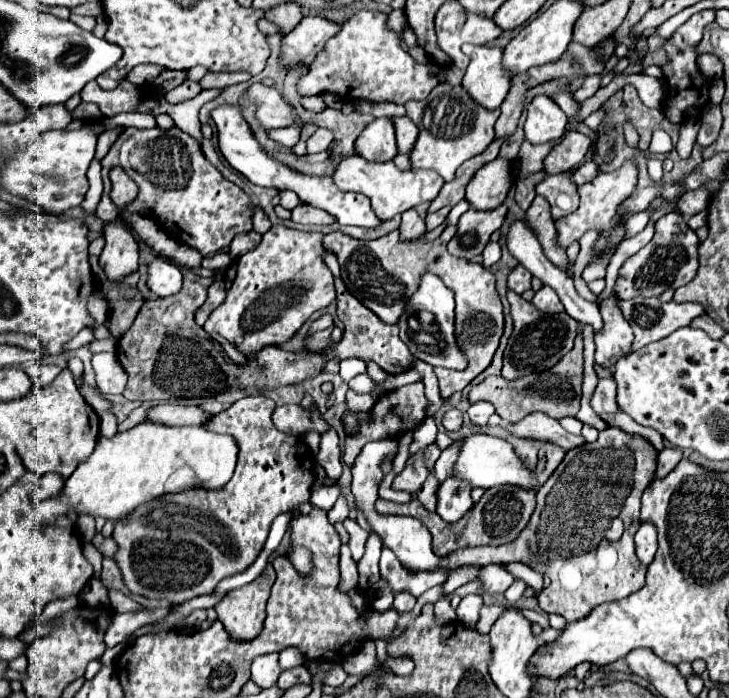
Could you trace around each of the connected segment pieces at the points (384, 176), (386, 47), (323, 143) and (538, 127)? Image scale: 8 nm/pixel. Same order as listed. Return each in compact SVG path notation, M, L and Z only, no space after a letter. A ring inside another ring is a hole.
M354 154L344 158L339 167L333 173L333 183L343 191L355 191L363 193L371 199L373 211L379 215L379 219L387 221L395 217L397 213L403 213L411 207L417 207L421 203L433 201L443 185L443 179L431 171L431 169L419 169L419 171L399 171L393 161L385 163L367 163L367 160Z
M365 9L355 13L349 21L345 21L341 25L341 31L325 45L321 55L315 57L315 61L309 67L309 73L299 79L299 93L301 95L319 95L319 93L331 91L331 93L341 95L341 99L345 103L351 103L355 99L367 99L371 103L389 101L389 103L405 105L411 99L425 99L439 81L435 77L431 77L431 73L427 71L427 65L417 63L407 51L401 49L399 35L389 31L385 27L385 21L387 21L385 13L365 11Z
M321 127L321 129L317 129L309 137L309 141L307 141L307 153L321 153L321 151L325 151L331 145L331 141L333 141L333 133L329 129Z
M537 95L527 107L525 139L533 145L559 141L565 133L567 115L547 95Z

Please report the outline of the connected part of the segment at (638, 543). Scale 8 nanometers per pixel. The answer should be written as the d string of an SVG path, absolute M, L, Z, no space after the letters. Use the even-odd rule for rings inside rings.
M641 523L635 533L635 553L643 565L649 565L657 551L657 531L651 523Z

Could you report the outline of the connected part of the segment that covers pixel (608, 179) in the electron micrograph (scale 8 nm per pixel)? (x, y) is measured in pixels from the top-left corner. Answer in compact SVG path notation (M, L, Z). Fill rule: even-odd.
M633 161L625 163L621 169L617 169L613 173L597 173L597 177L591 183L579 185L577 187L577 193L581 197L579 207L573 213L569 213L569 215L565 215L561 219L555 219L557 245L567 249L573 241L579 241L591 229L595 229L599 233L609 231L611 229L611 221L617 215L619 205L623 203L623 199L627 199L633 193L635 185L637 185L637 167L635 167Z

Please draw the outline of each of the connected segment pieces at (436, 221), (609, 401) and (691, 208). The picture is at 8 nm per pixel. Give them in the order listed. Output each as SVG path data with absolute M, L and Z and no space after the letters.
M441 207L439 211L435 211L435 213L429 213L429 215L425 217L425 225L427 225L427 231L431 231L431 229L439 227L439 225L445 221L447 213L449 213L449 207Z
M599 379L599 385L591 399L591 407L595 409L595 413L619 413L615 391L617 391L617 385L613 379Z
M699 187L699 189L693 189L693 191L685 191L681 195L681 199L677 201L677 207L683 215L691 217L703 209L709 207L709 201L711 201L711 195L707 193L705 187Z

